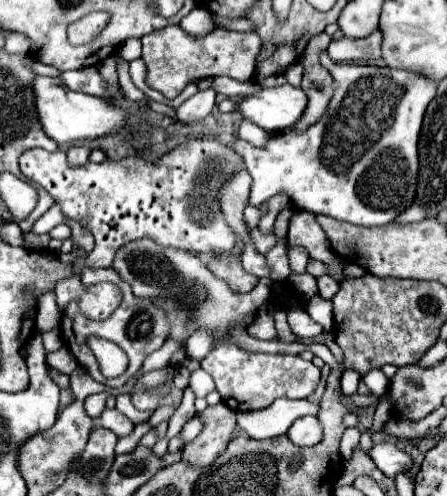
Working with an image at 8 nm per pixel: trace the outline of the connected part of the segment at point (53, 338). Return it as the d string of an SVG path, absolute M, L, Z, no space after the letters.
M59 328L52 329L52 332L42 332L42 338L44 338L46 352L56 352L56 350L60 350L64 346Z

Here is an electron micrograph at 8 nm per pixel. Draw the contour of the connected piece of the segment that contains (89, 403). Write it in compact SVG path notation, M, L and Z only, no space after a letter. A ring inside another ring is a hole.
M102 392L102 394L88 396L88 398L84 400L84 410L86 410L90 416L100 416L100 412L104 410L104 406L106 406L106 400L108 400L110 396L112 396L110 392Z

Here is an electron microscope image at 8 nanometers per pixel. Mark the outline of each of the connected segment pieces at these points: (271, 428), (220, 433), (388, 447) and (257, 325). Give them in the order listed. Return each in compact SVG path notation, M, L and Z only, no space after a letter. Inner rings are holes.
M278 398L268 408L238 412L238 426L252 438L272 438L285 434L293 422L306 415L316 416L318 404L310 400L288 400Z
M220 402L199 414L204 430L183 447L182 460L188 460L194 466L206 466L226 450L226 442L230 442L236 428L236 412Z
M378 442L378 444L374 444L374 448L370 450L370 458L390 478L394 478L400 472L408 472L412 468L410 454L398 450L392 442Z
M262 306L258 310L256 322L252 326L248 326L248 334L252 338L258 338L258 340L274 340L276 338L276 328L274 328L272 310L268 310L266 306Z

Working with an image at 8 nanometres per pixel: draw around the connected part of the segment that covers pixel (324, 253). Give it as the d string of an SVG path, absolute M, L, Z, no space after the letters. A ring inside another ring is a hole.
M296 210L292 214L290 226L288 226L288 244L302 244L304 248L308 248L310 258L316 258L324 264L330 260L340 260L332 252L332 246L326 240L326 234L316 222L316 216L312 212Z

